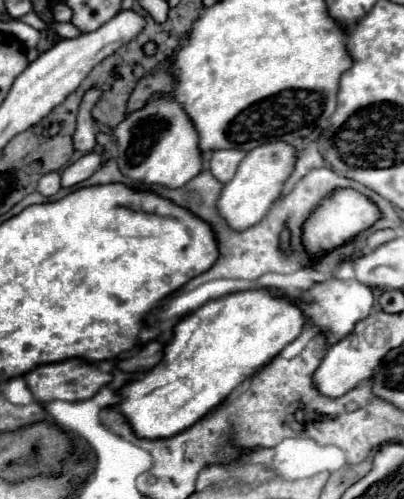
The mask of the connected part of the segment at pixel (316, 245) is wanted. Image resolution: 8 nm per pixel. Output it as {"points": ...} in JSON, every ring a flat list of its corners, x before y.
{"points":[[340,188,340,190,334,190,332,196,324,198,322,204,318,206,318,210,314,210,310,214,310,218,306,220,306,224,302,228,302,242,304,242,306,250,312,254,312,258,318,258,338,246,342,246,344,242,348,242,362,230,370,228,378,218,380,218,380,212,378,212,376,204,372,204,366,196,362,196,360,192,350,190,350,188]]}

